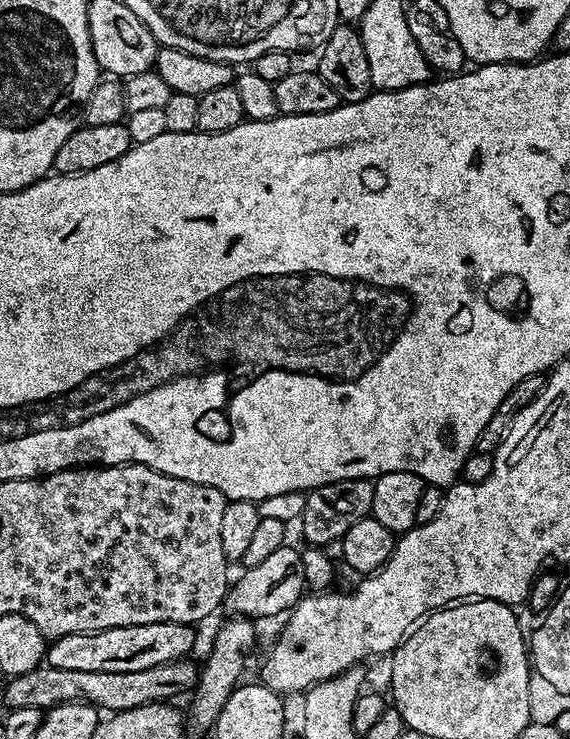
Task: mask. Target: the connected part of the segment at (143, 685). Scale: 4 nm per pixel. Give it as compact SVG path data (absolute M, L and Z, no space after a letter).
M191 659L171 660L158 666L150 666L150 670L126 670L125 672L103 672L102 670L58 670L41 666L26 674L18 674L7 681L4 688L4 704L8 710L47 710L59 704L69 704L75 700L85 704L95 704L105 713L111 714L137 708L143 704L159 704L171 701L172 695L179 688L191 689L198 679L197 665L191 664Z

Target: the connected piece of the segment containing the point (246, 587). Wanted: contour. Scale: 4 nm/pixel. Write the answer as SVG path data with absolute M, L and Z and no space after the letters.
M285 546L274 550L270 558L258 562L258 566L244 568L241 576L235 577L224 597L223 607L229 608L232 616L246 616L253 621L260 622L263 616L280 616L292 611L296 603L305 595L306 585L302 570L301 549Z

